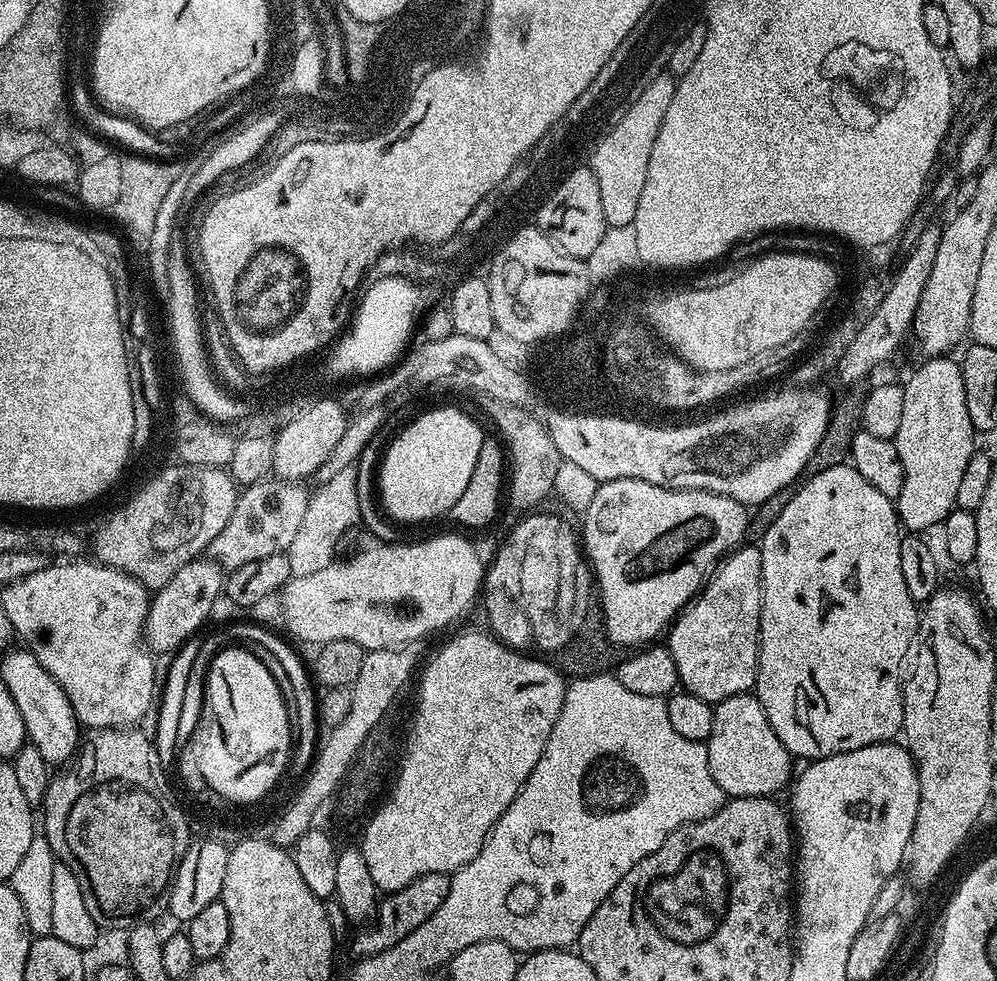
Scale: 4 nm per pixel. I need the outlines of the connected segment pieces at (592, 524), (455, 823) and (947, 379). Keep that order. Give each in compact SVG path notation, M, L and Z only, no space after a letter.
M618 478L617 480L605 480L597 483L594 498L590 501L590 506L582 516L582 519L584 519L582 548L594 573L594 584L598 589L599 607L607 611L607 629L615 637L614 644L616 646L622 646L623 644L640 644L636 646L644 646L655 641L652 639L660 631L663 633L675 621L676 617L688 607L690 601L699 593L700 589L704 587L710 573L717 567L718 561L729 555L743 541L740 539L743 538L744 531L748 528L748 512L749 509L745 505L739 504L737 500L731 500L728 496L719 496L713 492L699 492L697 488L663 488L662 486L654 486L650 482L642 482L638 478Z
M464 632L453 640L448 640L432 656L432 661L423 668L418 676L418 686L421 689L420 712L417 713L416 722L412 725L412 732L408 739L407 756L404 756L403 771L400 775L399 785L391 801L380 811L376 820L373 820L368 830L367 843L359 846L361 854L366 858L366 867L370 870L370 878L374 878L377 889L387 894L402 890L402 886L410 886L418 878L435 872L457 872L466 866L482 849L492 833L492 827L500 821L502 814L514 802L514 798L522 790L522 786L530 778L534 766L542 758L542 750L550 738L550 730L554 730L554 722L560 716L564 705L565 677L556 671L551 663L543 664L532 654L511 648L501 642L496 636L484 632Z
M947 355L933 356L923 361L924 365L903 385L902 422L895 436L898 458L902 458L902 490L895 498L896 514L909 533L924 534L927 528L943 525L944 519L956 508L958 486L966 462L977 451L978 433L970 422L970 410L966 410L966 388L962 386L962 370L959 363Z

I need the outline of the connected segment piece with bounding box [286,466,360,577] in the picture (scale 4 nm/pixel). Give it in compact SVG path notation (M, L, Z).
M354 466L337 469L331 477L321 481L318 486L308 501L302 525L299 526L298 533L286 553L293 576L305 577L306 574L314 574L315 571L322 570L322 567L333 563L342 538L360 521Z

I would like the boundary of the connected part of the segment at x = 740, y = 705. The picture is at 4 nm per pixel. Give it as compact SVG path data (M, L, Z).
M752 692L734 694L734 698L726 698L714 708L714 730L710 730L710 738L706 742L710 758L710 774L714 782L722 789L725 797L767 796L775 797L789 787L793 779L792 753L782 746L778 734L774 734L774 726L770 726L770 718L766 718L766 710L762 710L762 702Z

